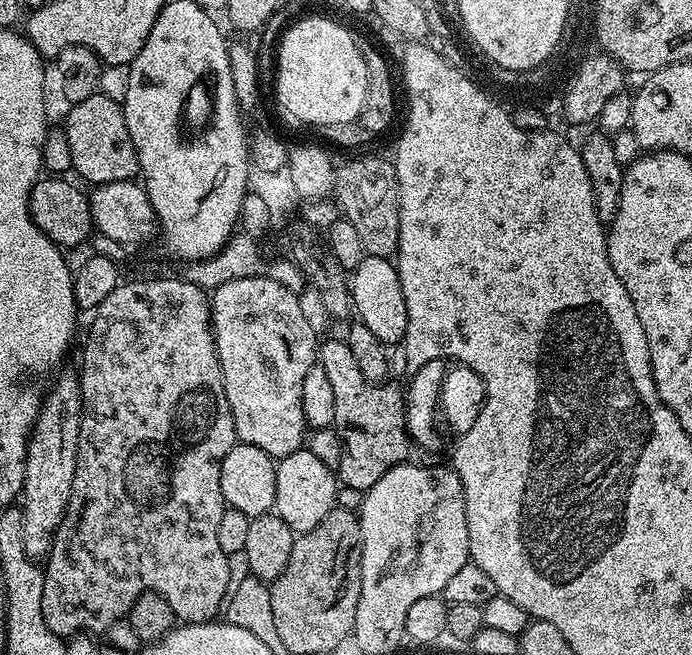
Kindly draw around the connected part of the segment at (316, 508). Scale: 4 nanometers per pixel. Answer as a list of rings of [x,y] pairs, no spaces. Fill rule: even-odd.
[[[301,446],[298,451],[289,456],[279,457],[276,466],[276,506],[275,515],[290,526],[293,533],[309,532],[330,514],[330,510],[337,507],[336,494],[338,476],[335,471],[322,466],[322,461],[314,458],[307,447]]]

